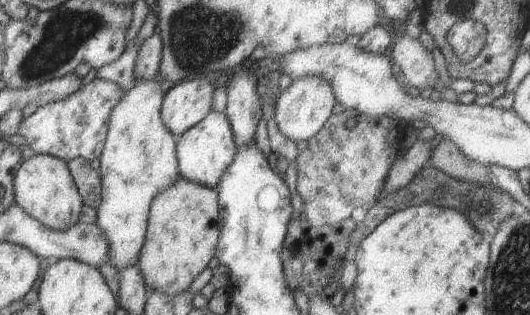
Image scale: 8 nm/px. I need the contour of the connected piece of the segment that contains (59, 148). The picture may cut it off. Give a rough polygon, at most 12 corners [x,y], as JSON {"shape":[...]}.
{"shape":[[92,79],[36,107],[16,134],[66,163],[101,155],[123,90]]}

